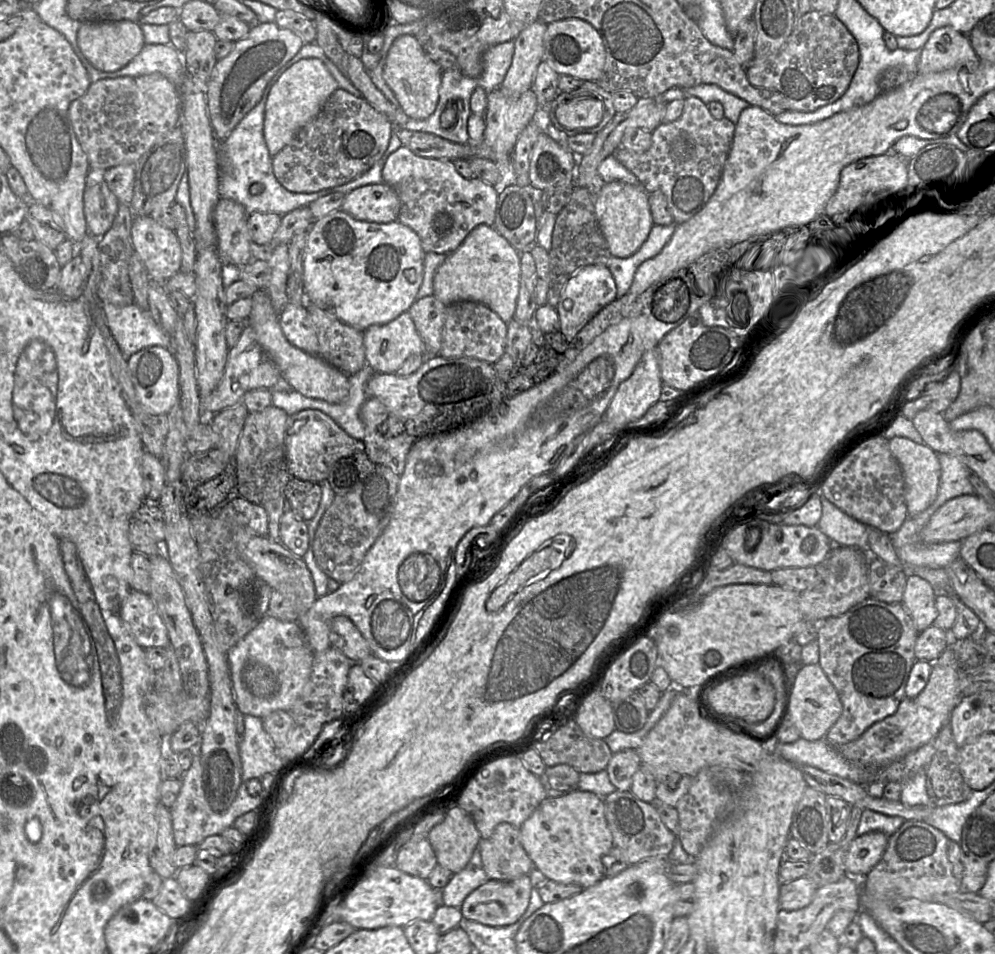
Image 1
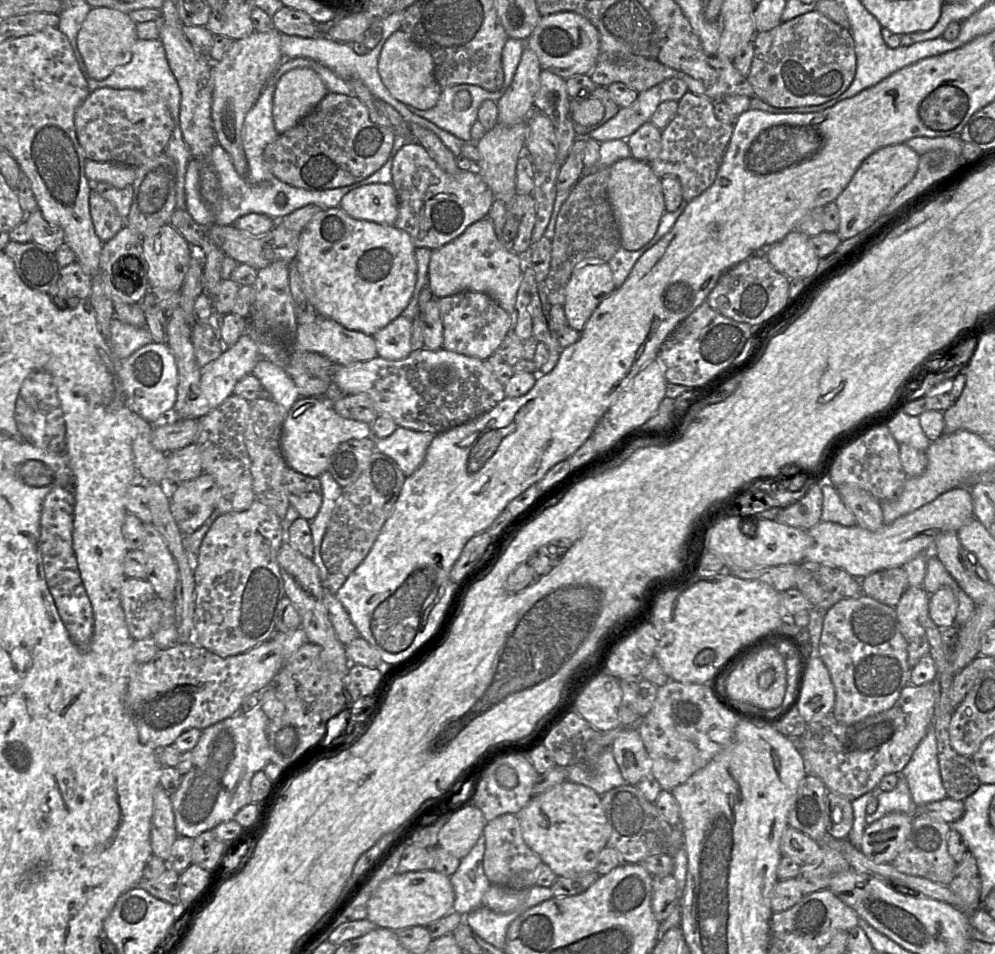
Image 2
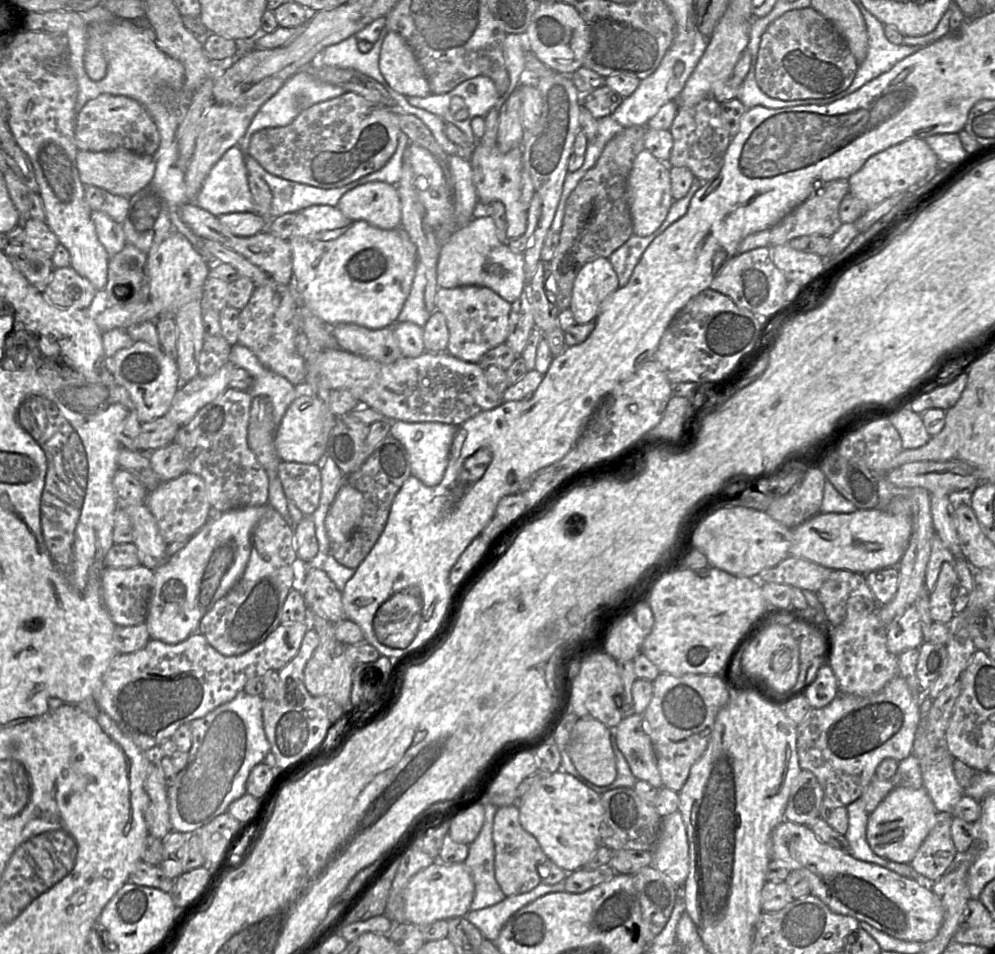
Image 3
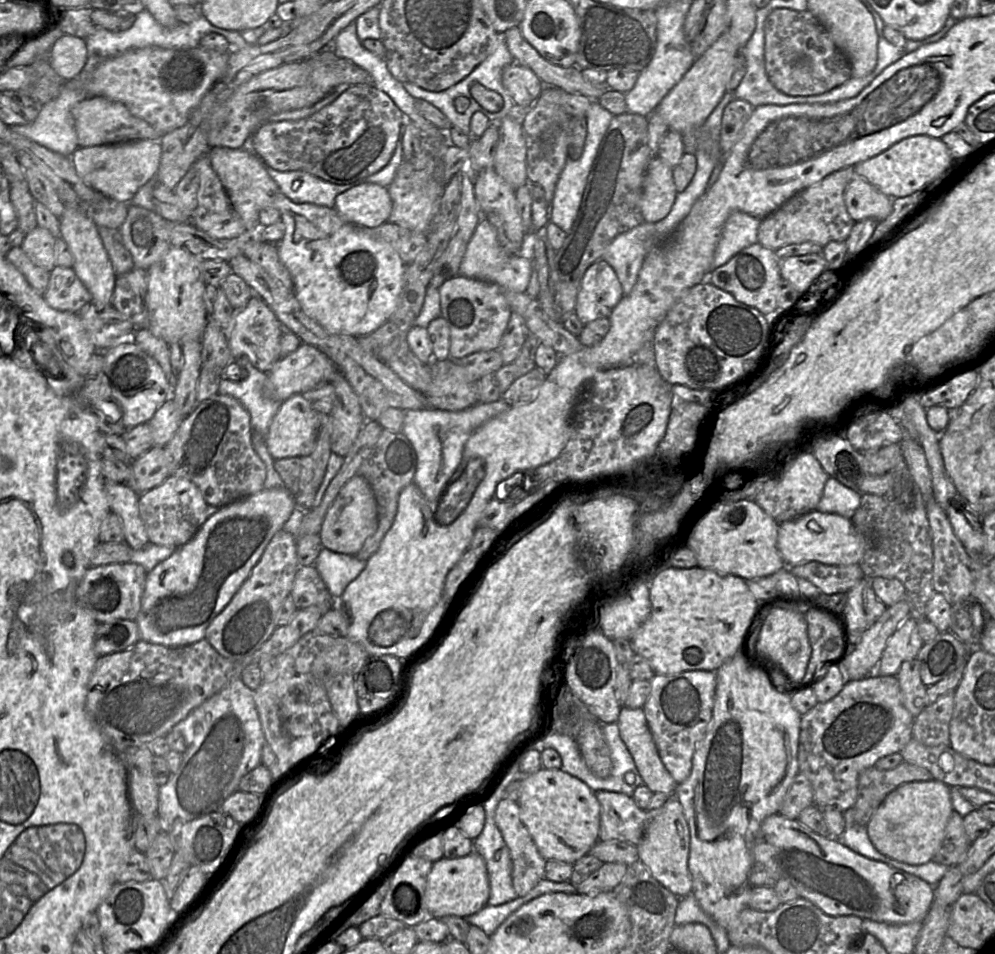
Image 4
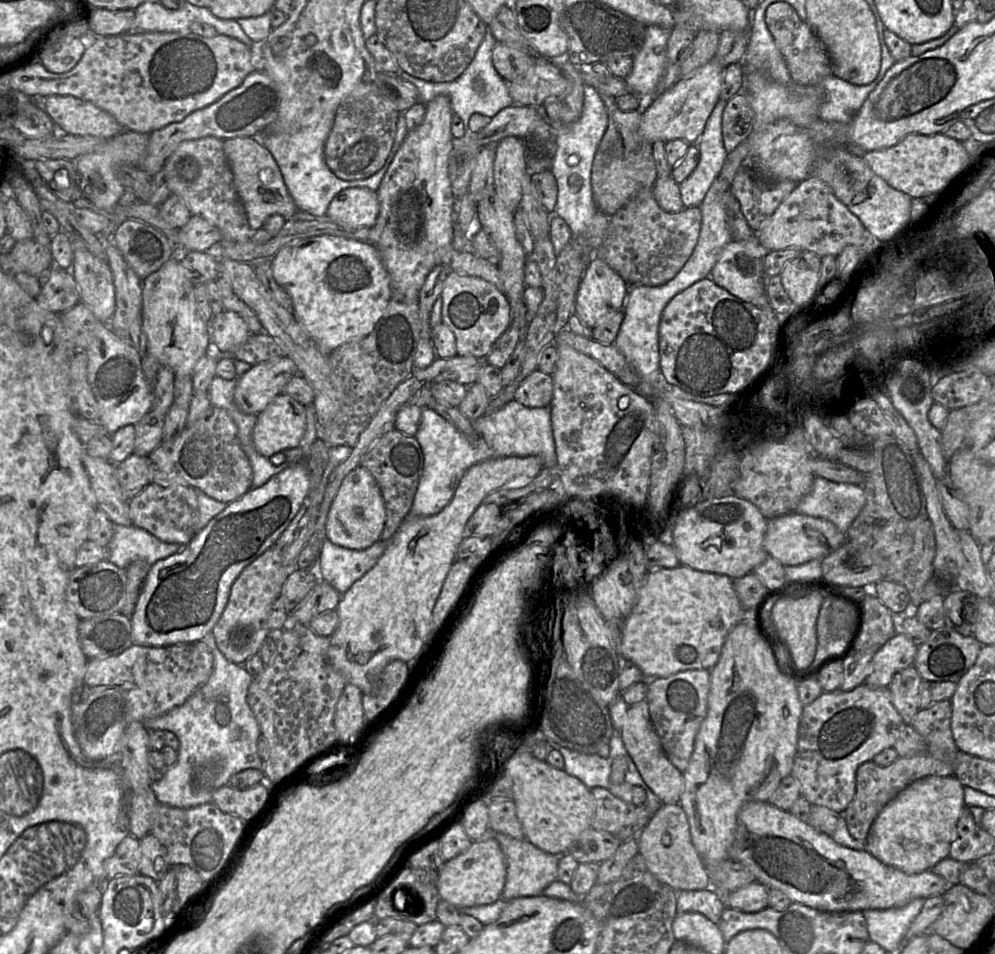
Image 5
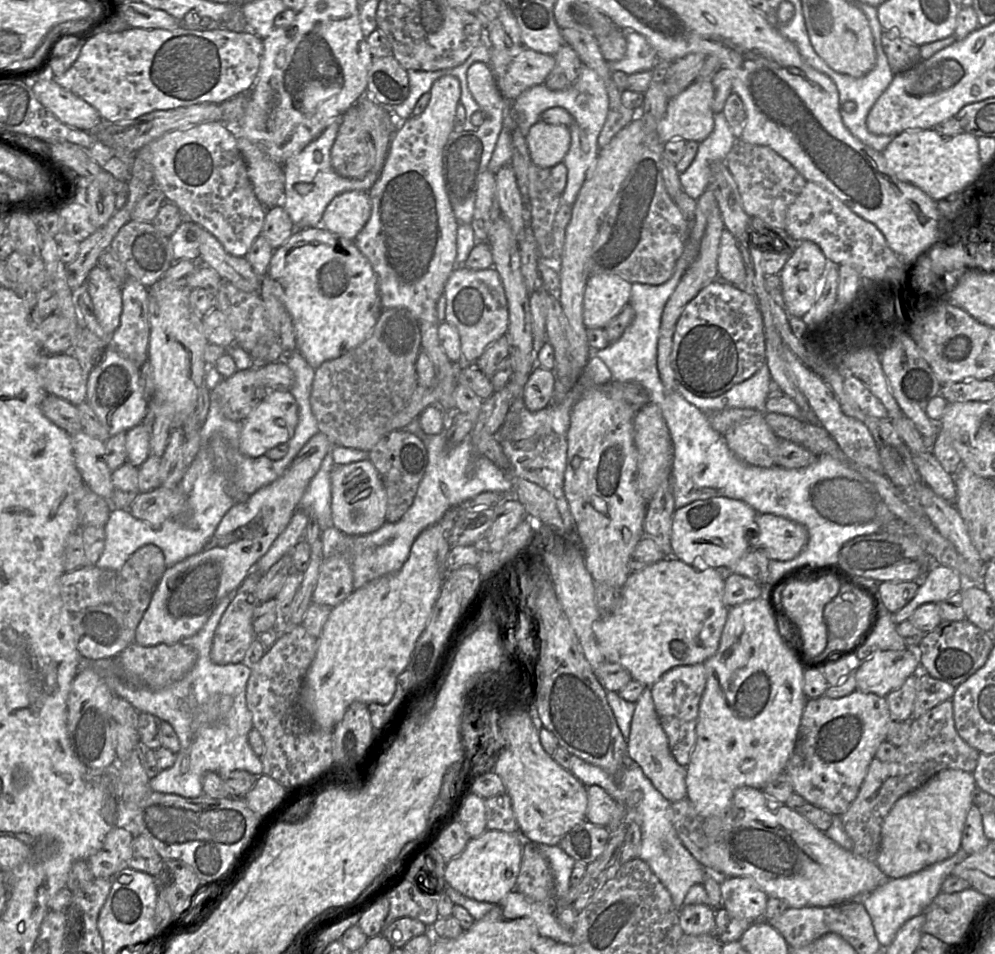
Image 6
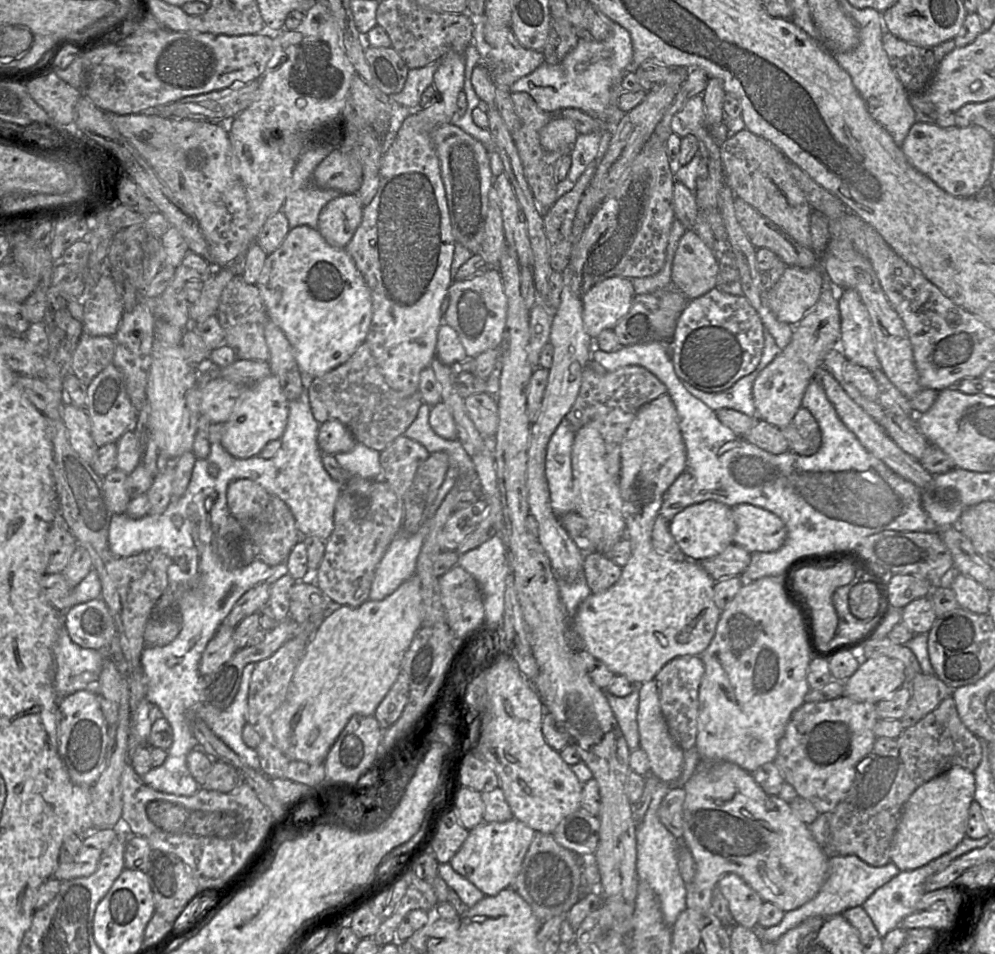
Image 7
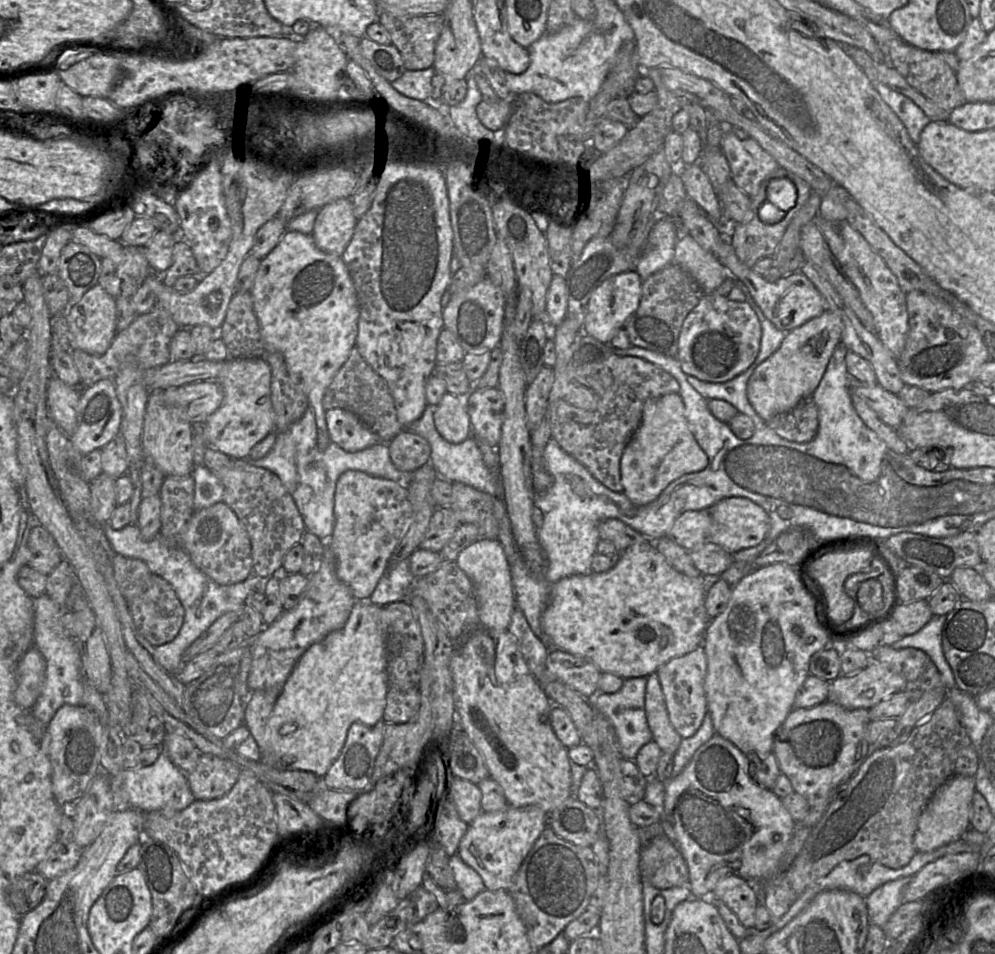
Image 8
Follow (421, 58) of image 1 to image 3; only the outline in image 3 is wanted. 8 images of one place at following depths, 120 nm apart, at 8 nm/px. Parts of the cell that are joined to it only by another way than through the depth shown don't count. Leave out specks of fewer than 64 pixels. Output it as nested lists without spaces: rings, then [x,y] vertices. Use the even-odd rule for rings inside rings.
[[[389,31],[382,43],[379,69],[389,86],[405,97],[427,97],[431,94],[413,51],[396,32]]]

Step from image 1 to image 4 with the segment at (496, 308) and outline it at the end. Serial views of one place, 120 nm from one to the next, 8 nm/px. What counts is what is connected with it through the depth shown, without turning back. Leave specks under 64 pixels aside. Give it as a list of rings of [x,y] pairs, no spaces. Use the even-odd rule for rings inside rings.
[[[486,217],[479,221],[461,261],[459,274],[468,278],[494,283],[500,288],[524,293],[532,273],[532,261],[527,252],[508,254],[499,245],[495,228]]]

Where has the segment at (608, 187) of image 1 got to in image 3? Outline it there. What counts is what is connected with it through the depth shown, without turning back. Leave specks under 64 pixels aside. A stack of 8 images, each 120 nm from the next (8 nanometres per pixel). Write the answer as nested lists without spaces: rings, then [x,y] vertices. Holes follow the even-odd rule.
[[[647,149],[641,151],[633,162],[627,182],[627,200],[633,220],[633,234],[641,237],[652,234],[660,227],[674,201],[671,195],[670,167]]]

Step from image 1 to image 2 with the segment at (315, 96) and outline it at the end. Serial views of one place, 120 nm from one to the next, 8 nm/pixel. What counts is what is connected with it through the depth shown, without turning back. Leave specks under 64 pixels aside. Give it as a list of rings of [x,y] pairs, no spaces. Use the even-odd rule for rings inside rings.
[[[294,68],[281,76],[273,96],[272,117],[279,135],[296,126],[328,94],[319,75],[310,68]]]

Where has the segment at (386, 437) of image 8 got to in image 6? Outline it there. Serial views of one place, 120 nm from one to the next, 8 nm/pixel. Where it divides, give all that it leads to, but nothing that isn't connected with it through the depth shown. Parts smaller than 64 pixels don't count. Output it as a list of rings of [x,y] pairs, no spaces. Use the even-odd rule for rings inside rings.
[[[391,308],[383,309],[370,335],[359,346],[351,349],[342,356],[329,360],[315,369],[312,390],[310,395],[310,405],[312,413],[317,421],[319,432],[325,434],[332,444],[332,447],[346,447],[369,452],[377,443],[387,436],[387,424],[400,412],[409,401],[414,390],[418,386],[416,374],[417,357],[422,350],[421,333],[418,320],[406,309]]]

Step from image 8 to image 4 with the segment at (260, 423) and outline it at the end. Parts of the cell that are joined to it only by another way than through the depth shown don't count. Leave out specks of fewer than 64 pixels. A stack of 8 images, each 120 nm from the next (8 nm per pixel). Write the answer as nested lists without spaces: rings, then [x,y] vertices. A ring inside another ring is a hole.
[[[302,394],[283,401],[265,437],[270,455],[275,460],[311,455],[317,436],[317,415]]]

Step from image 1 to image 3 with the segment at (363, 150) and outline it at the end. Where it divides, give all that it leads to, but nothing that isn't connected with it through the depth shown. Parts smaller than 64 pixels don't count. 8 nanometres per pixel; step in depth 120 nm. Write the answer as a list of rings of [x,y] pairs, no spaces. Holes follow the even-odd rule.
[[[348,91],[311,106],[287,126],[255,132],[249,154],[274,176],[323,189],[340,188],[383,168],[397,149],[400,132],[393,112]]]

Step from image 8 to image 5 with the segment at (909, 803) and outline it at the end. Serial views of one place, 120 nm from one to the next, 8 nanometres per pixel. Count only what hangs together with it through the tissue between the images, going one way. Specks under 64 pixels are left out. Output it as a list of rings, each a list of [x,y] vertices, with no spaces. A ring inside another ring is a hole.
[[[942,700],[928,708],[919,709],[910,723],[926,741],[926,752],[910,757],[898,757],[888,766],[879,766],[874,760],[861,764],[856,771],[856,793],[843,813],[850,835],[866,841],[871,825],[877,815],[896,795],[912,782],[927,776],[953,775],[953,761],[958,750],[951,731],[952,702]]]

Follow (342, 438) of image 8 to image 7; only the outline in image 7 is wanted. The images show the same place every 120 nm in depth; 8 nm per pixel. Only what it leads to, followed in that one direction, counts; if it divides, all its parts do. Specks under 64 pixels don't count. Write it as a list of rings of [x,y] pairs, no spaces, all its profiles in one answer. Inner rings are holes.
[[[332,419],[319,427],[317,443],[322,454],[335,455],[351,451],[357,442],[345,425]]]

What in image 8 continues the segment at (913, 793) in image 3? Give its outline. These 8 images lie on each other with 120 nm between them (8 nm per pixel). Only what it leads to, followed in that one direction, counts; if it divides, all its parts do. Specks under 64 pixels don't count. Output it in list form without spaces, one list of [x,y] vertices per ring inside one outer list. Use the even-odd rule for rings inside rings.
[[[954,776],[941,785],[919,817],[914,834],[914,846],[917,852],[929,852],[961,838],[970,826],[975,777]]]

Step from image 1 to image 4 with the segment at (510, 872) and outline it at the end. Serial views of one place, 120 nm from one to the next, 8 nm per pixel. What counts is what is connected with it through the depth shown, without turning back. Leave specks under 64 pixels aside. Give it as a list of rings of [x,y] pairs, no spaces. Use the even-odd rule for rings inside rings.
[[[502,799],[496,808],[495,822],[510,851],[513,887],[518,897],[523,897],[537,886],[541,880],[546,879],[545,865],[547,860],[541,856],[529,831],[522,823],[517,802],[509,799]]]

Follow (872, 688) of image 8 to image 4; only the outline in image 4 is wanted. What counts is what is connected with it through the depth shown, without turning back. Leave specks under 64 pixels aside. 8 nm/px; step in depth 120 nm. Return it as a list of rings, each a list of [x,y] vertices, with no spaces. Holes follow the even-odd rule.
[[[907,617],[898,630],[889,638],[873,674],[896,675],[904,661],[916,658],[924,642],[921,639],[917,621]]]

